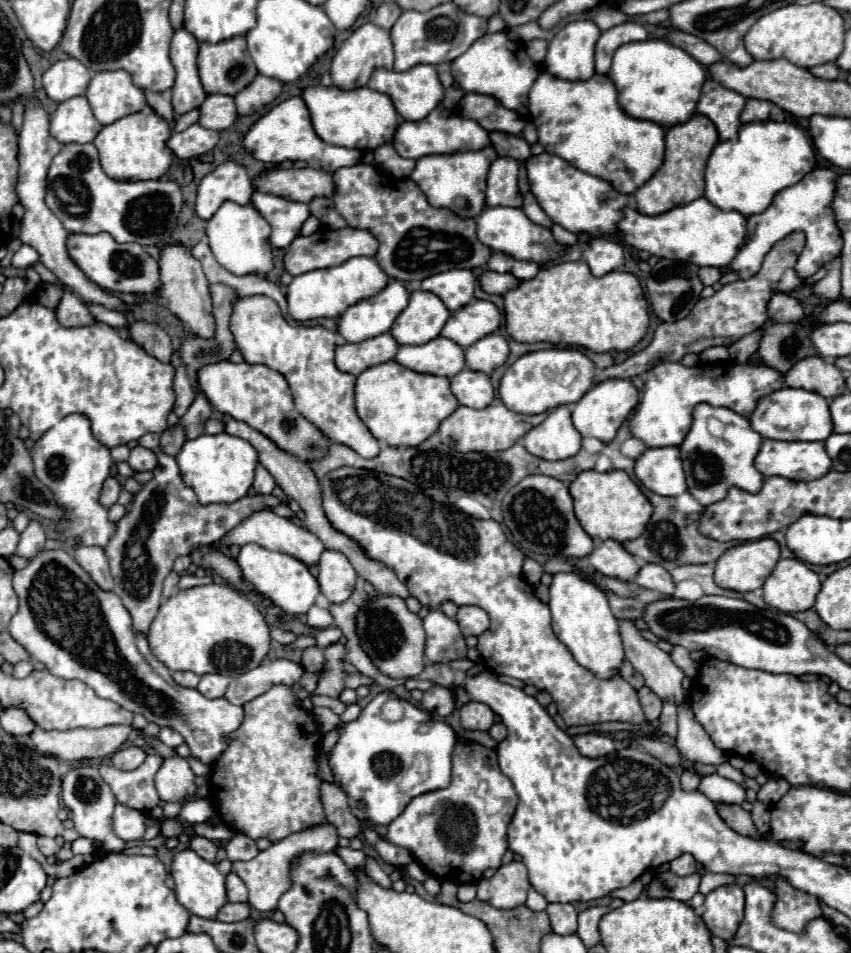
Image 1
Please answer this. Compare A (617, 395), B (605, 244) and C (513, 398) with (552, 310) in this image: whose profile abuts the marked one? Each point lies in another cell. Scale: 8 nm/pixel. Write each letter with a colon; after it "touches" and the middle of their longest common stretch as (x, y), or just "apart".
A: apart
B: touches (598, 276)
C: touches (569, 346)

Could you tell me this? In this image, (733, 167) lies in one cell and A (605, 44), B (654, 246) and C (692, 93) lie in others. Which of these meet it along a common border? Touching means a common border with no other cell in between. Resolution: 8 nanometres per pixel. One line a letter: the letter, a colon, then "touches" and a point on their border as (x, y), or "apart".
A: apart
B: touches (722, 209)
C: apart

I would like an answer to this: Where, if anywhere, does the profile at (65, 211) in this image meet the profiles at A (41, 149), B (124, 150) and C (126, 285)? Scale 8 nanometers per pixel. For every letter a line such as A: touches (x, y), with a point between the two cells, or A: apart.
A: touches (45, 194)
B: touches (115, 178)
C: touches (110, 236)

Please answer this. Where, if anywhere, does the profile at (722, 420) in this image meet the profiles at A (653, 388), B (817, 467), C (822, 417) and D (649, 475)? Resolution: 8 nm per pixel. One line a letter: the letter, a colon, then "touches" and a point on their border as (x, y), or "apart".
A: touches (712, 406)
B: touches (754, 459)
C: touches (754, 429)
D: touches (682, 467)

